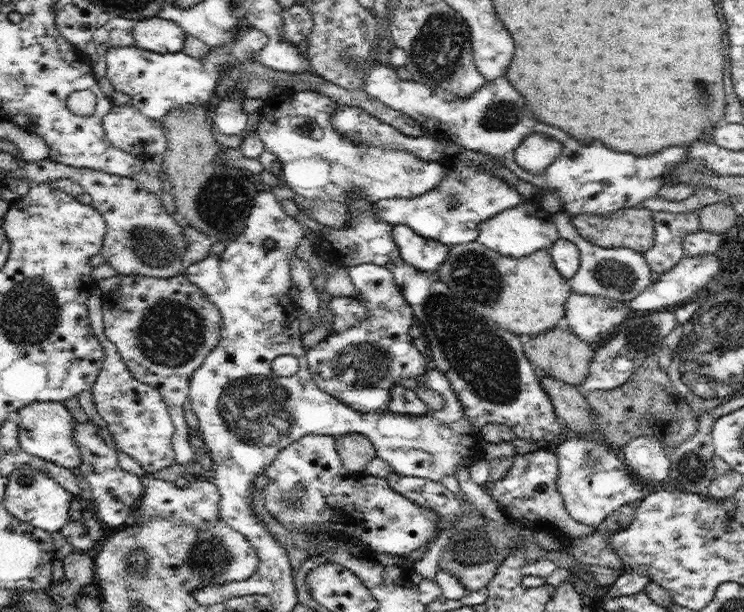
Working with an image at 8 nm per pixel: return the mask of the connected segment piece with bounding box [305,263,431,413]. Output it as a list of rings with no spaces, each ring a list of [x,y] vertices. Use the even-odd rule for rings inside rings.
[[[364,263],[351,266],[348,270],[350,281],[357,290],[357,298],[367,308],[367,317],[351,326],[348,330],[334,332],[316,346],[305,349],[307,365],[314,382],[324,392],[331,394],[350,408],[368,413],[370,411],[388,411],[392,400],[392,391],[401,378],[418,378],[424,376],[427,367],[431,366],[429,356],[418,351],[413,344],[408,330],[415,319],[412,307],[406,302],[402,290],[394,281],[392,272],[385,266]]]

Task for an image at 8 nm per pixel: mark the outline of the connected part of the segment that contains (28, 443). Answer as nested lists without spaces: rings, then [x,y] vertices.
[[[32,402],[18,410],[13,415],[13,419],[20,427],[18,440],[24,452],[44,457],[44,460],[49,460],[64,468],[71,469],[80,466],[82,455],[77,442],[73,440],[76,420],[63,402]]]

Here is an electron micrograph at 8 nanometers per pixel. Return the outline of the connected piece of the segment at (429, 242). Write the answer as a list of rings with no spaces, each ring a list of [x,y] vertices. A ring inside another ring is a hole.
[[[394,224],[392,232],[403,261],[420,271],[437,273],[448,256],[448,245],[431,238],[424,238],[405,224]]]

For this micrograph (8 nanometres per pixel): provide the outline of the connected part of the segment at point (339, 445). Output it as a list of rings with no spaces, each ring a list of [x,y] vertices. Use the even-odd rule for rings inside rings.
[[[358,433],[335,436],[336,450],[344,466],[354,472],[364,472],[368,462],[377,456],[368,437]]]

